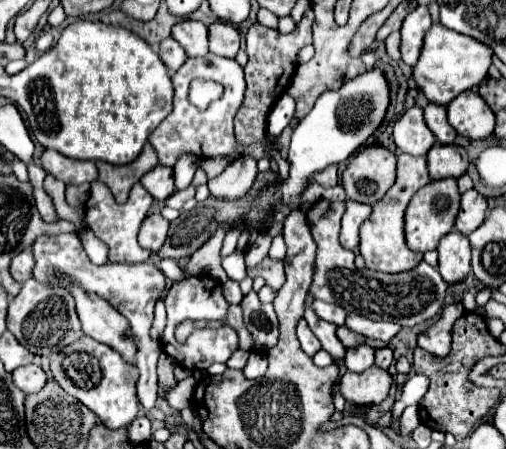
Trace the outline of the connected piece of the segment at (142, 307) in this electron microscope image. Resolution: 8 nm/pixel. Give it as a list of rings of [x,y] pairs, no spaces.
[[[78,233],[40,235],[32,245],[32,253],[34,253],[34,261],[36,261],[32,275],[38,283],[42,283],[46,287],[62,287],[66,291],[70,291],[76,285],[84,291],[96,293],[98,297],[106,299],[116,311],[120,311],[130,321],[132,333],[140,345],[138,359],[136,359],[136,367],[140,371],[140,377],[136,383],[138,401],[144,409],[150,411],[158,399],[158,395],[156,395],[156,361],[162,351],[160,351],[160,343],[152,341],[148,331],[150,331],[150,325],[154,319],[154,303],[166,287],[166,277],[162,275],[162,271],[158,267],[154,267],[154,263],[146,263],[146,261],[138,263],[138,265],[126,265],[126,263],[94,265],[88,259]]]

